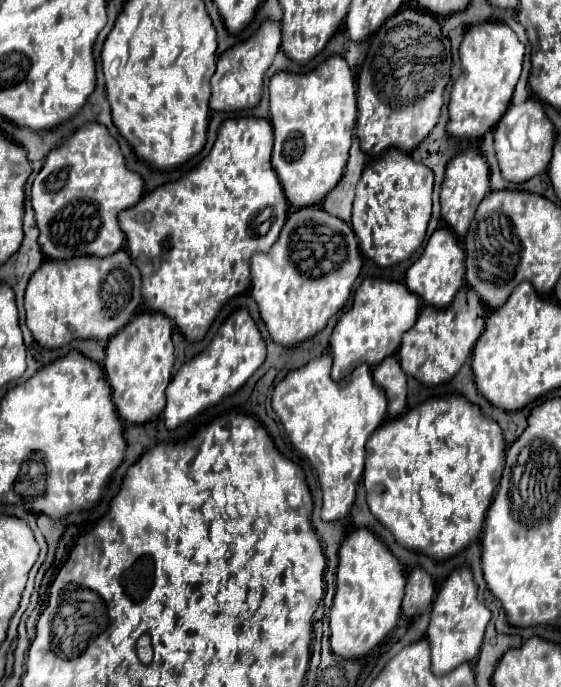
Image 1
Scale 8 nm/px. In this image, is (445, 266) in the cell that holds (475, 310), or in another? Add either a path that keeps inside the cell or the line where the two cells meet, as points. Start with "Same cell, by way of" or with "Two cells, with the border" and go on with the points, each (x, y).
Two cells, with the border (422, 305), (432, 305), (434, 308), (444, 309), (446, 306), (451, 305), (455, 295), (466, 284)

